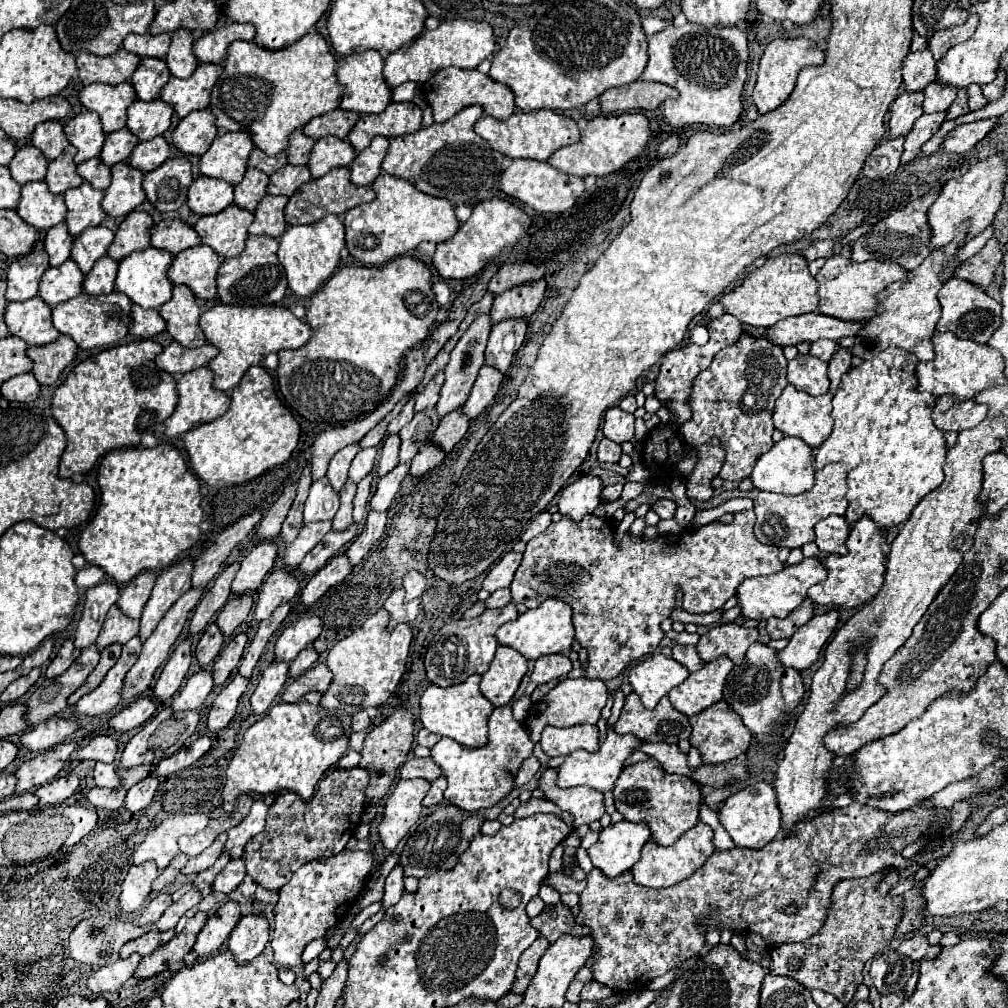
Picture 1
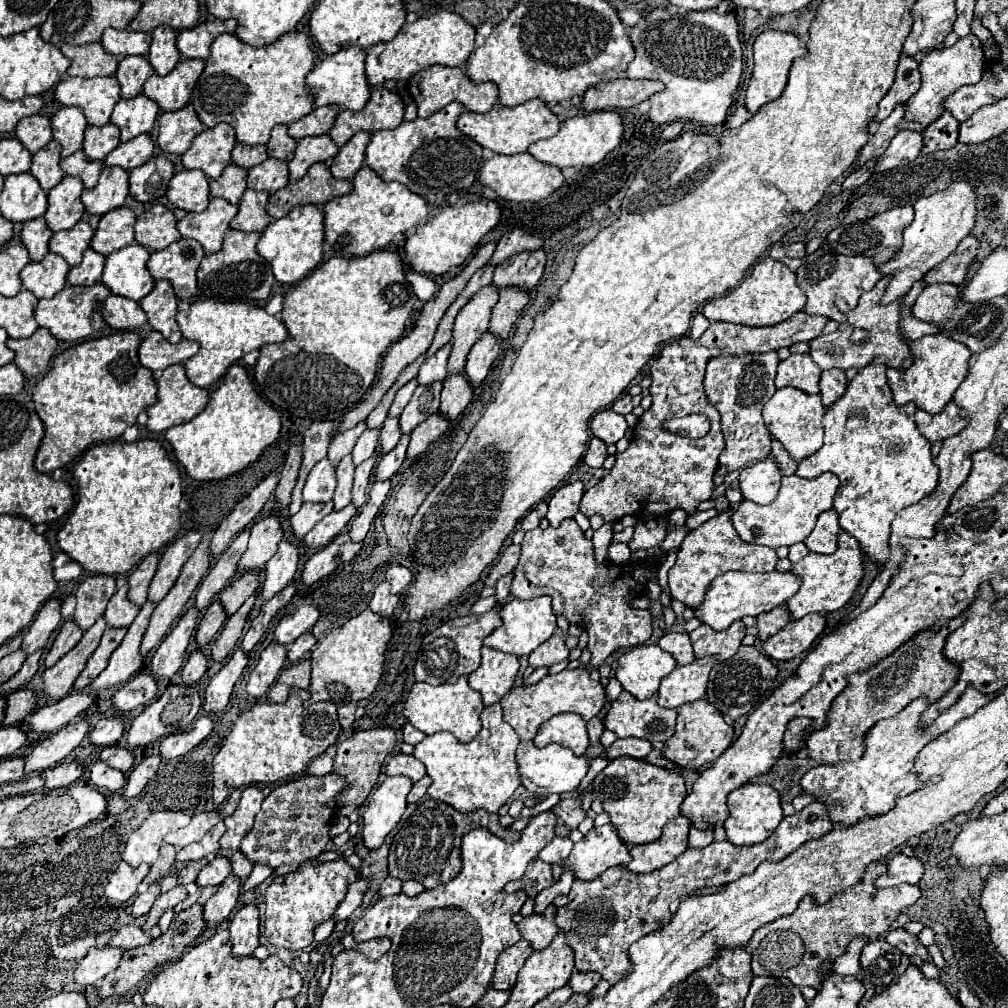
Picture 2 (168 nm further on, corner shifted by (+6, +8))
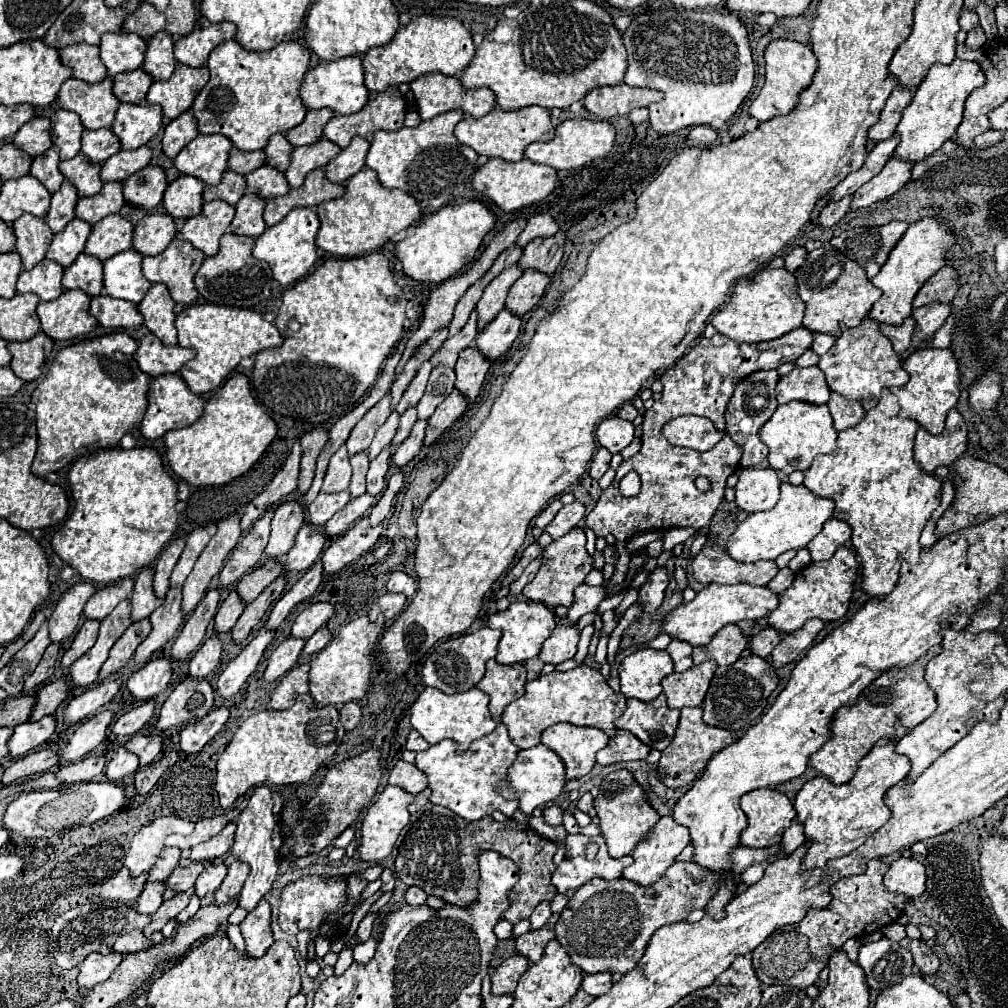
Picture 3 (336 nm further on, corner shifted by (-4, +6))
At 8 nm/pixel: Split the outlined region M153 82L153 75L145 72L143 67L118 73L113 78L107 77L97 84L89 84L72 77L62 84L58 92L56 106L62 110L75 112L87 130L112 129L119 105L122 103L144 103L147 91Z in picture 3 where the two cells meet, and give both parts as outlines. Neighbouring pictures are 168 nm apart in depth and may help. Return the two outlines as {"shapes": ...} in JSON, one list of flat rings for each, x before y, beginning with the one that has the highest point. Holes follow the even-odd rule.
{"shapes":[[[144,68,118,73,113,80,113,93,120,102,128,104,142,104,146,101,147,91,154,82,152,74]],[[110,77,97,84,69,78,62,84,56,102,57,108,75,112,87,130,112,129,115,113,121,104,113,93]]]}

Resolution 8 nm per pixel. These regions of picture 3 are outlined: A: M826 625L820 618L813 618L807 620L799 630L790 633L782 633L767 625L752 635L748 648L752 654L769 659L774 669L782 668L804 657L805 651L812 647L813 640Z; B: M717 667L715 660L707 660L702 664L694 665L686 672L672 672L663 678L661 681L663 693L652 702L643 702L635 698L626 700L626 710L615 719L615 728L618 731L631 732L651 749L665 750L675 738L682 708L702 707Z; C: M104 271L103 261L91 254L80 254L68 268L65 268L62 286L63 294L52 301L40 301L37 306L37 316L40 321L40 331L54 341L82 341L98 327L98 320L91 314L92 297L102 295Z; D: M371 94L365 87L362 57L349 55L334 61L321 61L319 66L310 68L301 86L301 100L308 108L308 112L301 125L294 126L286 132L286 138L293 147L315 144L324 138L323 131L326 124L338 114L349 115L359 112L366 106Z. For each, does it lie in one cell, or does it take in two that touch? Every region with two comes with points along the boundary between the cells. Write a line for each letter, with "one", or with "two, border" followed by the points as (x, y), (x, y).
A: two, border (782, 633), (780, 640), (770, 651), (769, 658)
B: two, border (663, 692), (667, 705), (679, 711)
C: two, border (64, 289), (79, 289), (91, 297)
D: two, border (308, 110), (326, 106), (335, 113)

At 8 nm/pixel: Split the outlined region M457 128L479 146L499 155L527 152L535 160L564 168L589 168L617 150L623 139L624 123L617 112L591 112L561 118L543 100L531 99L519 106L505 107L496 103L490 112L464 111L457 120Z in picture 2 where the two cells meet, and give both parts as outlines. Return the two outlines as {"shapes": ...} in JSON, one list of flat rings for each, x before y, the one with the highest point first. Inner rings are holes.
{"shapes":[[[531,99,519,106,505,107,496,103,490,112,464,111,457,120,457,128,479,146,499,155,514,155,527,152,528,146,552,138,561,125,561,116,551,110,543,100]],[[591,112,561,118,557,134,552,138,539,140,528,146,527,153,535,160,564,168,589,168,607,157,607,153,617,150,623,139,624,123,617,112]]]}

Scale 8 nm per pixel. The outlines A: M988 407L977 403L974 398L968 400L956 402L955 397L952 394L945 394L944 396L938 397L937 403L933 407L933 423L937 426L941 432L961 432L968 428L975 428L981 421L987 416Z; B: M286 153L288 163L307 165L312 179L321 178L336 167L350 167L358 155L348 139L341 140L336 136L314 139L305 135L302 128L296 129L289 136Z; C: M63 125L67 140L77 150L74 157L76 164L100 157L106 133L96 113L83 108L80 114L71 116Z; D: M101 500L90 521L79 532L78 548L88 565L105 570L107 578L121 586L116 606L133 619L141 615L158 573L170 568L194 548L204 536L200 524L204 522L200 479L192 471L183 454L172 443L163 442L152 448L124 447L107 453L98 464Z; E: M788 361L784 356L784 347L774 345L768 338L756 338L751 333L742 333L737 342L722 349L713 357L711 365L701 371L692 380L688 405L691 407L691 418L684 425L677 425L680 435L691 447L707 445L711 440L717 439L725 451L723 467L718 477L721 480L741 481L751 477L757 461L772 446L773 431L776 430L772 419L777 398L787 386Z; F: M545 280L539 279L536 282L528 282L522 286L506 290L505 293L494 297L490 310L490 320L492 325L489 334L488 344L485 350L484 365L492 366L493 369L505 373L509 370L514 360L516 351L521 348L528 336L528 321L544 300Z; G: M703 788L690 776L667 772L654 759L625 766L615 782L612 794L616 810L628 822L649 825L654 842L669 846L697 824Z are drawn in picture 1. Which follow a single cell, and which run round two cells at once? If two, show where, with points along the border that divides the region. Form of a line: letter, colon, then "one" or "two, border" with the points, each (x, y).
A: one
B: two, border (316, 139), (310, 151), (307, 164)
C: one
D: two, border (157, 573), (150, 570), (142, 571), (121, 586)
E: one
F: two, border (527, 321), (524, 318), (510, 318), (498, 321), (492, 325)
G: one

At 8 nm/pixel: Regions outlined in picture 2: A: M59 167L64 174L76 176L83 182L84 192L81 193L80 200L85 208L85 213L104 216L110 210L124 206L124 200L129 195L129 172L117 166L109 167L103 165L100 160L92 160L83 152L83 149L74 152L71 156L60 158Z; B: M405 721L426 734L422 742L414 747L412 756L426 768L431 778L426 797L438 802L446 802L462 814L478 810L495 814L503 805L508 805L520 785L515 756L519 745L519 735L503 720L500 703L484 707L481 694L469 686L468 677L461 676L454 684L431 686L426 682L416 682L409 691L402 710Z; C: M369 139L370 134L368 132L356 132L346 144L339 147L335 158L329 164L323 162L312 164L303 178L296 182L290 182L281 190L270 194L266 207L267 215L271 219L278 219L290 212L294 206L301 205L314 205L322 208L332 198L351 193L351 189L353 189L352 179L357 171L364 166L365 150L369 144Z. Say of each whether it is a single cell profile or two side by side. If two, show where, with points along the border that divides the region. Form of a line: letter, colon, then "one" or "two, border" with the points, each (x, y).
A: two, border (103, 165), (96, 184), (84, 189)
B: two, border (484, 707), (479, 714), (481, 727), (467, 742), (460, 742), (445, 730), (426, 735)
C: two, border (329, 164), (328, 169), (332, 175), (351, 181)

